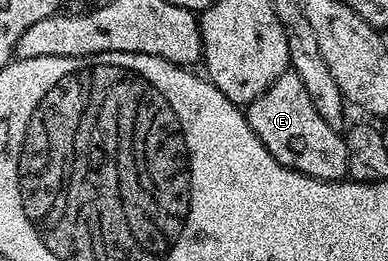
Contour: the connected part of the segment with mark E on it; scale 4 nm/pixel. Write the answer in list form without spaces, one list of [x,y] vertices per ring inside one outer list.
[[[283,72],[272,83],[270,90],[266,90],[266,94],[247,105],[246,115],[250,130],[258,134],[262,146],[266,146],[266,150],[270,150],[270,154],[282,162],[282,166],[319,180],[342,180],[347,177],[343,135],[331,128],[320,117],[318,110],[314,110],[314,102],[310,94],[306,94],[306,86],[302,86],[302,78],[298,78],[296,72]]]

